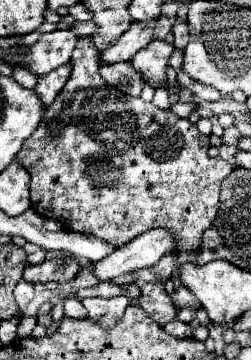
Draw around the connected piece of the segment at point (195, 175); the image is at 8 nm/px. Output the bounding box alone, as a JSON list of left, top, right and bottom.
[17,35,233,253]

